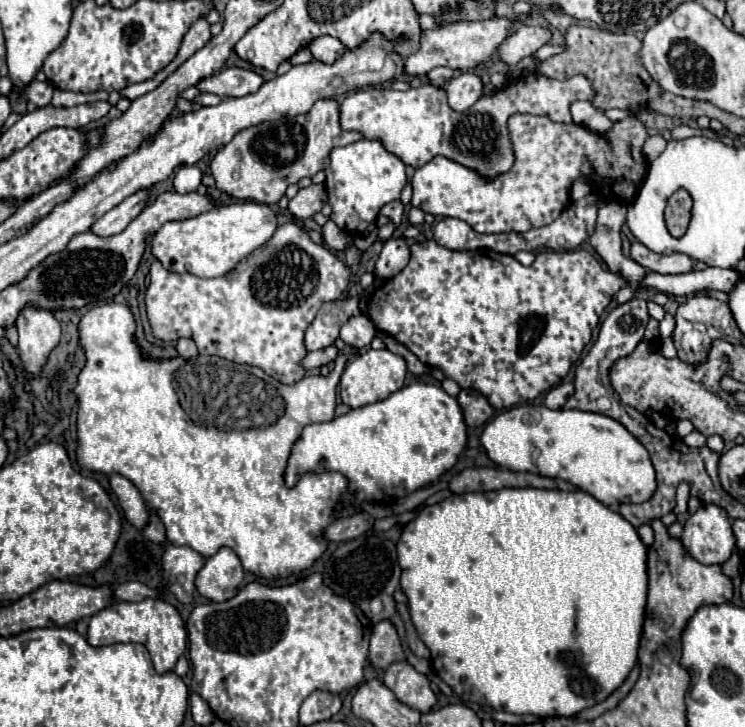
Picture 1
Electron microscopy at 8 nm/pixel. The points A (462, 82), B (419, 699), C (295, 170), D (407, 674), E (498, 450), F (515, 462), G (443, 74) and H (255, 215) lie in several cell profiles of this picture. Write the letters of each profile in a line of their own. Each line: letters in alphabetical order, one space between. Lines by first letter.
A
B D
C
E F
G
H

